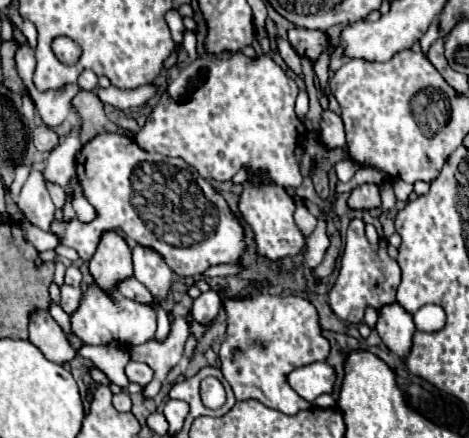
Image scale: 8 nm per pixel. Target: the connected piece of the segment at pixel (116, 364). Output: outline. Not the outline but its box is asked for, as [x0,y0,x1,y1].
[80,344,130,392]

